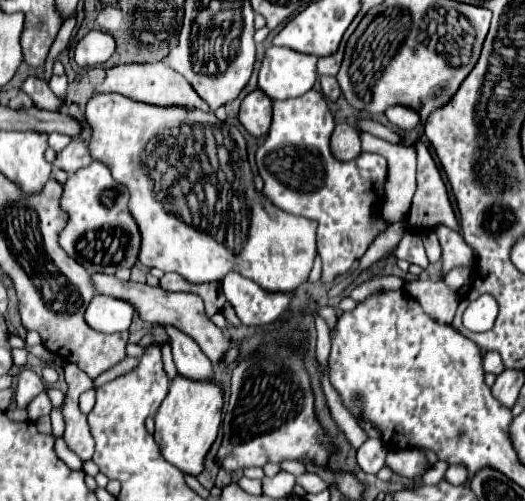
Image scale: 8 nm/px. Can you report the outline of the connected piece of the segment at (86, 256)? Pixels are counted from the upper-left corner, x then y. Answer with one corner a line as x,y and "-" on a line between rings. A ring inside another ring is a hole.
93,161
73,173
65,181
61,195
61,209
67,213
67,225
59,235
61,249
91,273
115,275
117,269
131,269
137,263
141,237
131,213
127,211
127,201
129,191
111,177
103,163

